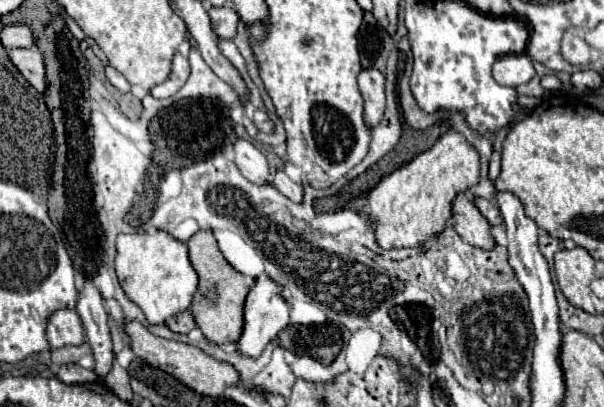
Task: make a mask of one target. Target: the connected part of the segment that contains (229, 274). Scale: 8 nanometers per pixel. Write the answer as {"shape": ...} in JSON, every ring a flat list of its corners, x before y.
{"shape":[[199,230,195,236,191,236,189,260,193,262,193,268,197,270,197,276,199,276,199,288,191,304,195,324,201,328,203,336,209,338,209,342,215,342,215,344,237,342,243,330,245,294,251,290,255,280,239,274,225,262,225,258,217,250,217,242,213,234,207,230]]}

